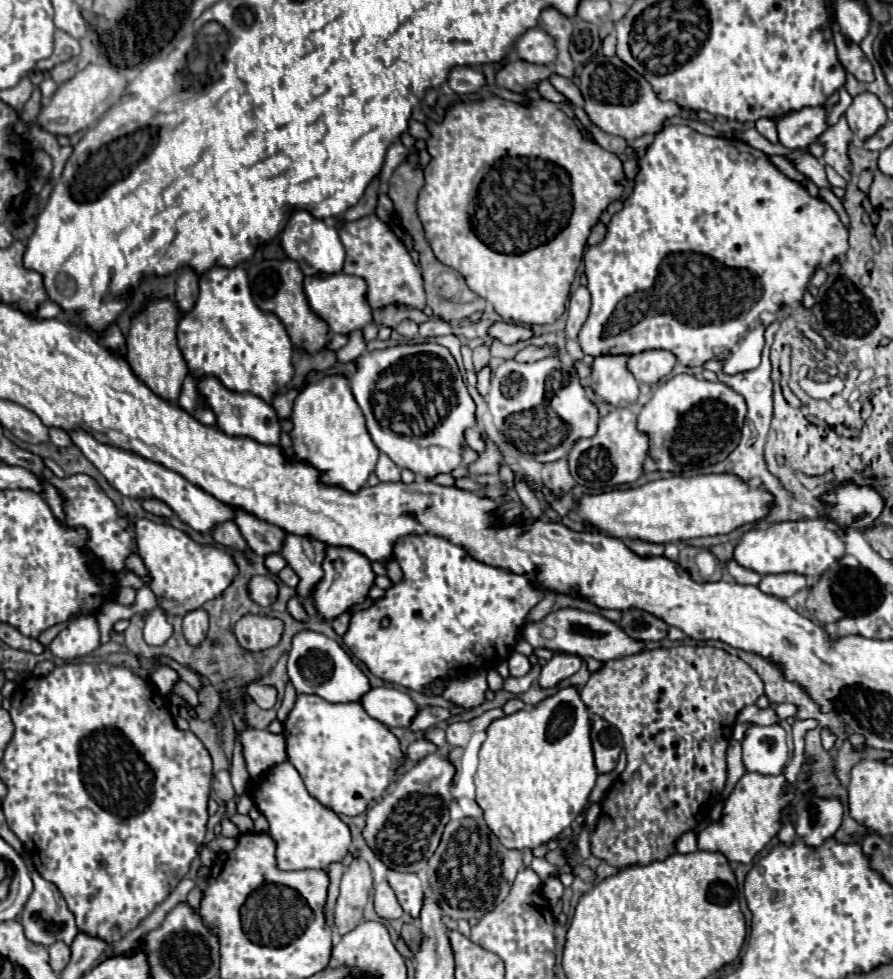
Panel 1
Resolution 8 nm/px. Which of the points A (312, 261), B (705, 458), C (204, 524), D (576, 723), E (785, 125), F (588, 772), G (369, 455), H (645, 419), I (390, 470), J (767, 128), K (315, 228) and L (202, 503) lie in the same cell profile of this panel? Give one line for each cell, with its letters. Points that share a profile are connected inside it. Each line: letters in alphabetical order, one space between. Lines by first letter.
A K
B H
C L
D F
E
G
I
J

